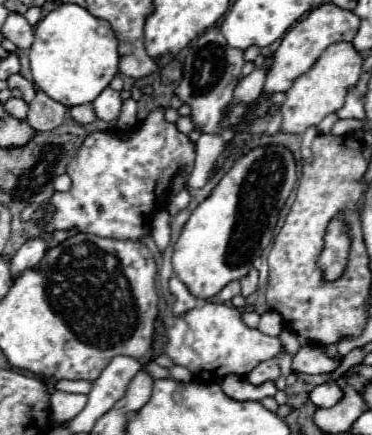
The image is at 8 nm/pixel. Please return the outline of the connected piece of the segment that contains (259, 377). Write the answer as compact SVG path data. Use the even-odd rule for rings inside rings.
M272 357L268 361L262 361L260 365L256 365L248 375L246 379L252 383L252 385L262 385L266 381L276 381L280 377L280 365L278 365L278 359Z

